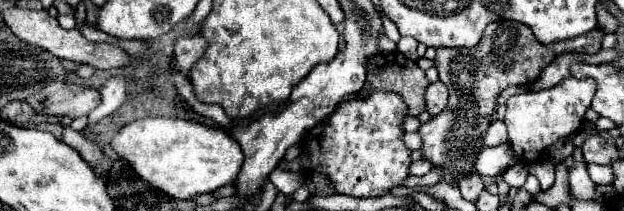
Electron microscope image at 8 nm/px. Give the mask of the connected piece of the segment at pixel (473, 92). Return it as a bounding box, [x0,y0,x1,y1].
[418,20,602,178]

